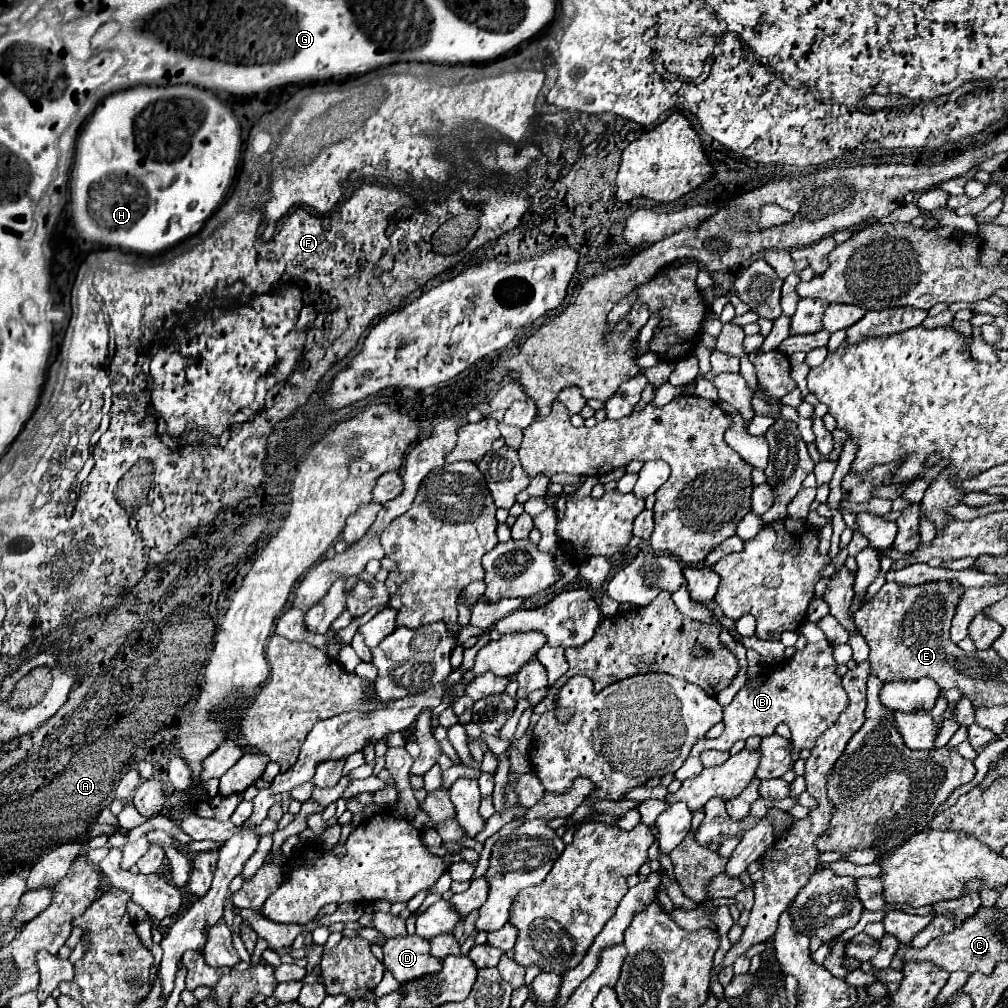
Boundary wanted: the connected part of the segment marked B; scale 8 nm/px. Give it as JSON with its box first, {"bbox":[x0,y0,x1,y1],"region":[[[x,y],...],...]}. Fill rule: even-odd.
{"bbox":[692,639,848,761],"region":[[[822,639],[818,643],[808,643],[802,651],[788,661],[776,663],[770,669],[766,667],[758,677],[750,677],[746,685],[736,693],[730,705],[724,707],[724,733],[718,739],[702,739],[692,749],[692,757],[698,757],[702,751],[718,749],[730,751],[736,741],[746,741],[748,737],[768,737],[776,733],[780,723],[786,723],[791,731],[792,761],[798,761],[798,749],[811,750],[817,738],[836,719],[842,709],[848,705],[848,695],[836,677],[836,661],[832,657],[832,645]],[[768,673],[772,673],[768,677]]]}

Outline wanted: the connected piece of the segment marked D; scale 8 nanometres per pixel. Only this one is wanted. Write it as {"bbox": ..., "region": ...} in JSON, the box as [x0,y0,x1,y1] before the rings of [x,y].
{"bbox":[382,935,442,983],"region":[[[418,935],[388,939],[382,947],[384,965],[400,983],[438,973],[442,969],[442,961],[432,957],[428,949],[430,943]]]}

